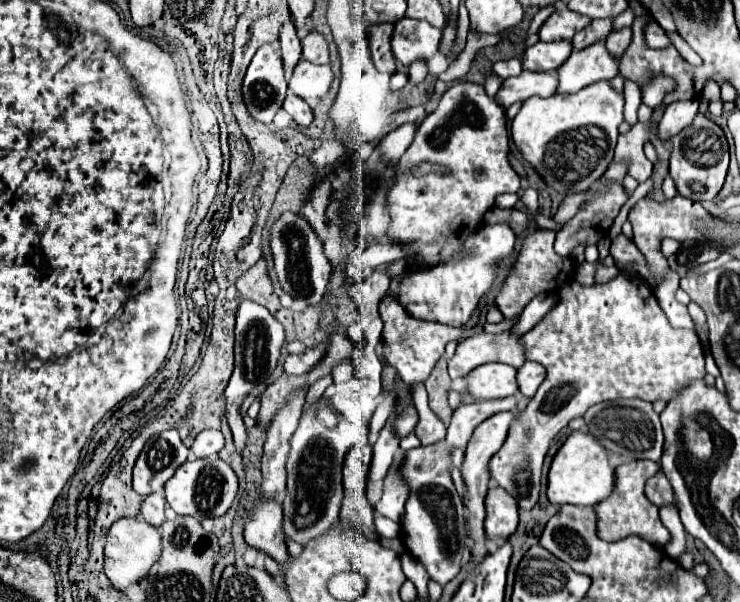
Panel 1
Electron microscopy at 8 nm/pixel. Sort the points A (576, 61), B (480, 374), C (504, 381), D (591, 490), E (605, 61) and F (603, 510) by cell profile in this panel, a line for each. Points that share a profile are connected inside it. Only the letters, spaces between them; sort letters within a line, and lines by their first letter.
A E
B C
D
F

